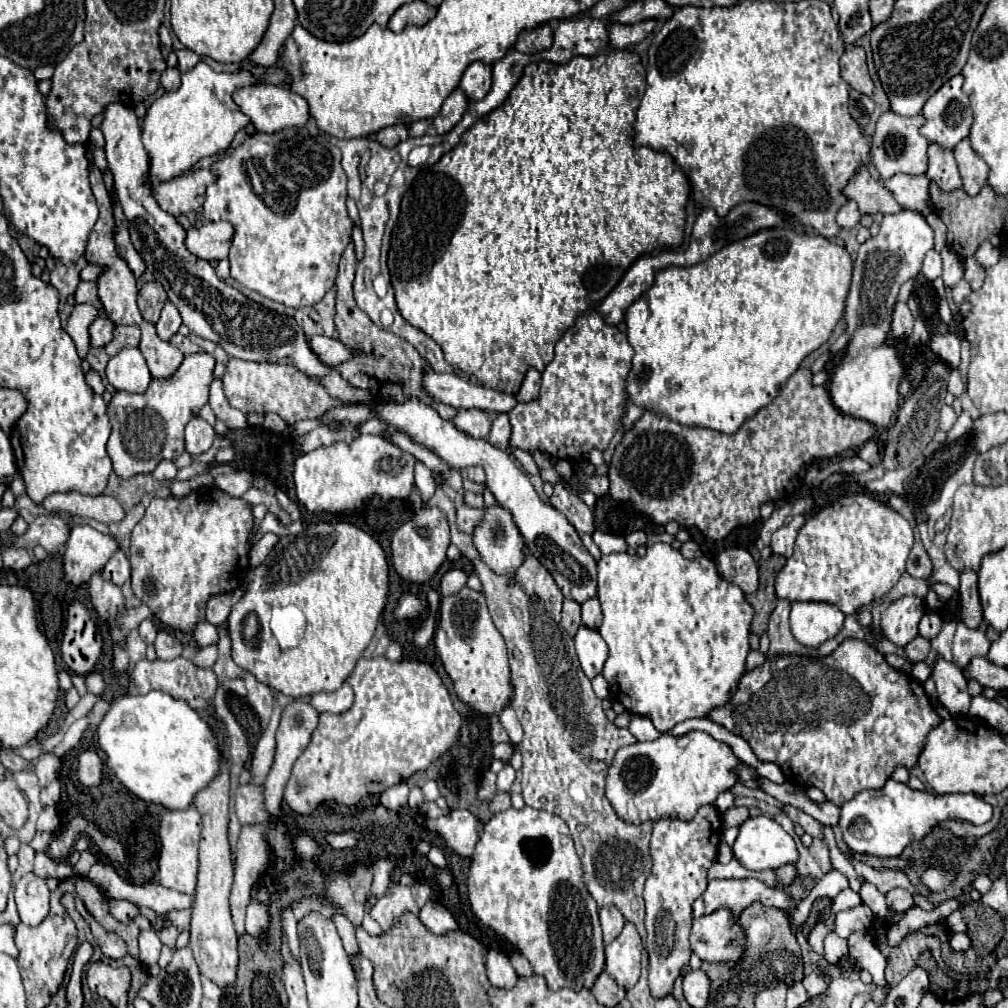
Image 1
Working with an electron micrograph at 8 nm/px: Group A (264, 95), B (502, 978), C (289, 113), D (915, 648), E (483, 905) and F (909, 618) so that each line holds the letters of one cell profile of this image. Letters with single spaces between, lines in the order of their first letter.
A C
B
D
E
F

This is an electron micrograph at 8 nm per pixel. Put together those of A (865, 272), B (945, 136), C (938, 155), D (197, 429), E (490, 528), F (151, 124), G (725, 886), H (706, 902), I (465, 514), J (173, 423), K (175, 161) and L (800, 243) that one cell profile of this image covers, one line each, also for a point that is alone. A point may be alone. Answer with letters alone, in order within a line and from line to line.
A
B
C
D
E
F K
G H
I
J
L

